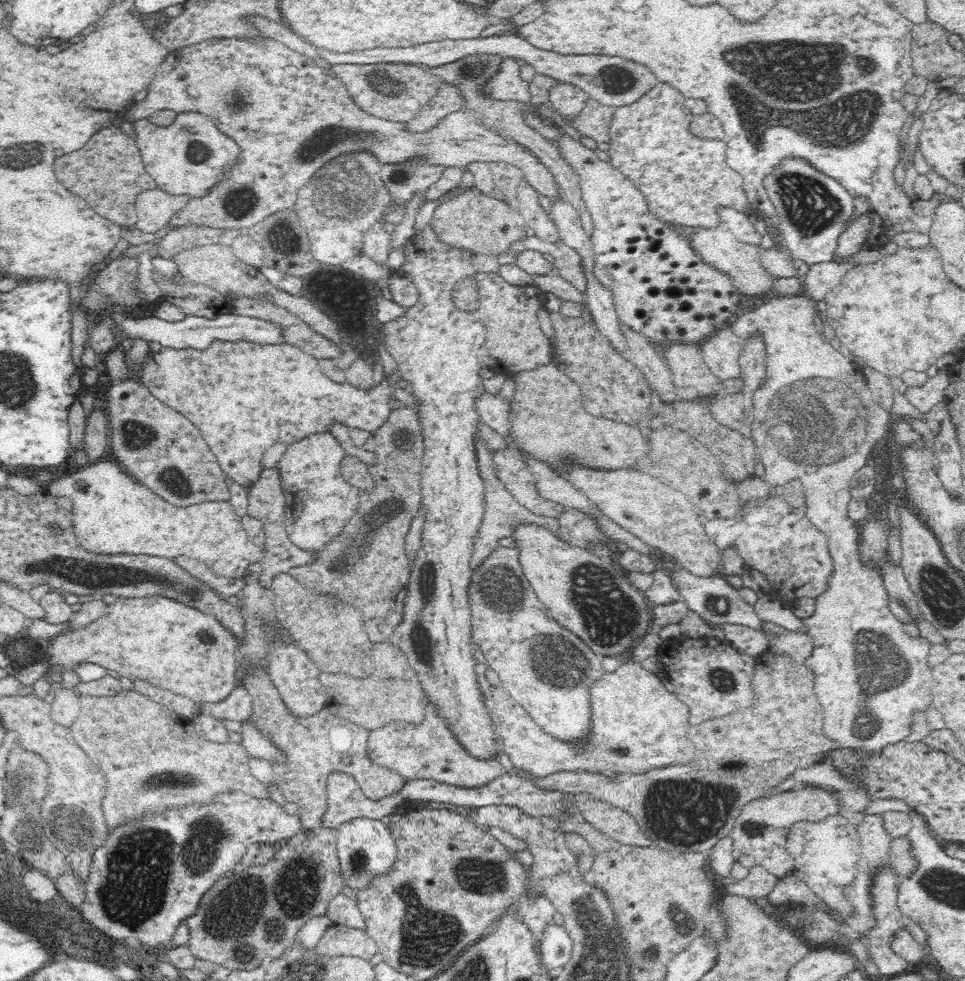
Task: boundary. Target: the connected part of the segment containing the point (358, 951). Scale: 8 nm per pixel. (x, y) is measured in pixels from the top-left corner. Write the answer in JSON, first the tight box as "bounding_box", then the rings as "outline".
{"bounding_box":[314,925,377,961],"outline":[[[332,925],[314,948],[326,957],[354,956],[369,961],[377,953],[374,940],[364,928]]]}

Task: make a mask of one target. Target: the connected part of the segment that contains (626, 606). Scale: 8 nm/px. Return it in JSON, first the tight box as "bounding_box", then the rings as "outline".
{"bounding_box":[511,524,652,661],"outline":[[[519,524],[515,526],[511,537],[516,541],[519,550],[520,565],[524,577],[531,584],[535,596],[544,602],[550,614],[570,632],[584,640],[586,646],[592,649],[600,658],[612,657],[624,661],[631,646],[644,636],[648,627],[652,625],[652,605],[645,597],[645,593],[634,587],[623,577],[623,572],[616,563],[598,558],[588,549],[574,546],[560,539],[550,529],[536,524]]]}

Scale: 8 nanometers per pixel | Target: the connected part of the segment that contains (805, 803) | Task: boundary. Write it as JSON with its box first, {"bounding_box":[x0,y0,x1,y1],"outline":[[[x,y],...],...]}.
{"bounding_box":[735,788,838,834],"outline":[[[802,788],[798,792],[784,792],[780,796],[758,797],[756,800],[751,800],[744,805],[742,812],[739,812],[735,820],[736,824],[740,826],[748,826],[748,824],[760,824],[760,826],[772,826],[772,828],[784,828],[784,834],[794,822],[798,821],[819,821],[827,816],[834,816],[838,814],[838,803],[836,797],[826,790],[820,788]]]}

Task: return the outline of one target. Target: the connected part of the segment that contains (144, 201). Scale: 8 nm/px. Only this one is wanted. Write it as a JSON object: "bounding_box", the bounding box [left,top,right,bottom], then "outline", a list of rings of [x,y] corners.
{"bounding_box":[136,188,190,232],"outline":[[[160,188],[154,190],[146,190],[138,196],[136,208],[138,208],[138,228],[142,232],[158,232],[168,222],[178,210],[182,210],[188,201],[190,195],[176,195],[168,194]]]}

